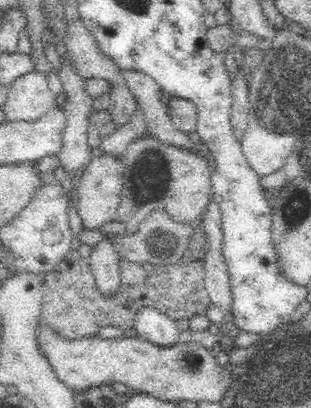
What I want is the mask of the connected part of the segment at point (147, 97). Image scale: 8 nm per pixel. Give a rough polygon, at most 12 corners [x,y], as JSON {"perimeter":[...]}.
{"perimeter":[[123,72],[148,133],[190,145],[173,124],[163,89],[142,72]]}

